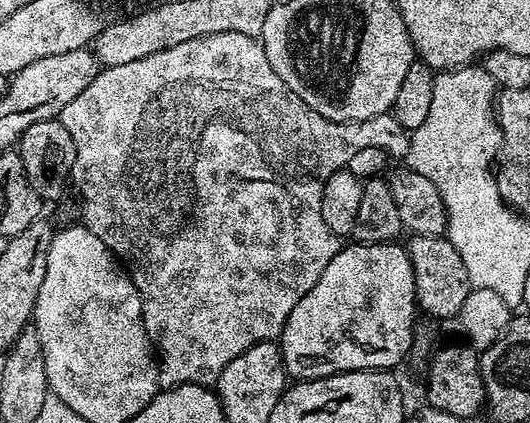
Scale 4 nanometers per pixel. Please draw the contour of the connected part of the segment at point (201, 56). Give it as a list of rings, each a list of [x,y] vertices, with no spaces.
[[[238,32],[191,38],[191,42],[179,42],[179,46],[147,54],[147,58],[139,58],[139,62],[102,67],[95,82],[91,82],[83,94],[67,102],[67,106],[63,106],[59,119],[63,126],[67,126],[71,142],[75,142],[71,184],[72,187],[77,187],[76,195],[81,202],[84,227],[89,228],[95,238],[103,238],[103,242],[124,265],[133,285],[139,290],[143,326],[157,357],[157,382],[162,389],[177,388],[180,384],[216,385],[223,366],[227,366],[231,358],[239,358],[243,350],[251,350],[251,346],[259,342],[276,341],[280,337],[291,310],[295,310],[295,305],[303,299],[303,294],[307,294],[307,290],[311,290],[311,286],[323,278],[327,262],[331,262],[331,258],[335,258],[337,251],[343,247],[338,236],[327,230],[327,222],[323,222],[321,199],[327,178],[342,171],[351,162],[351,157],[367,146],[376,146],[390,158],[408,157],[411,135],[410,129],[399,126],[392,114],[350,124],[331,122],[315,114],[315,110],[311,110],[311,106],[307,106],[299,94],[291,91],[283,78],[275,74],[275,70],[271,70],[271,62],[267,62],[267,54],[260,39]]]

